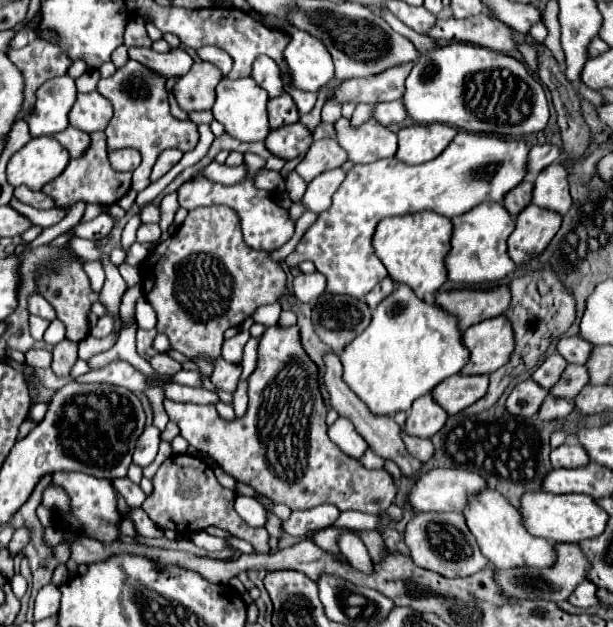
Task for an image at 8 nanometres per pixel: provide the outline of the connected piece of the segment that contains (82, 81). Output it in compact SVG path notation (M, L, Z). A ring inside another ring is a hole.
M87 70L83 76L79 76L77 80L75 80L75 84L77 84L77 90L79 92L93 92L93 90L97 90L97 82L99 82L99 70Z

